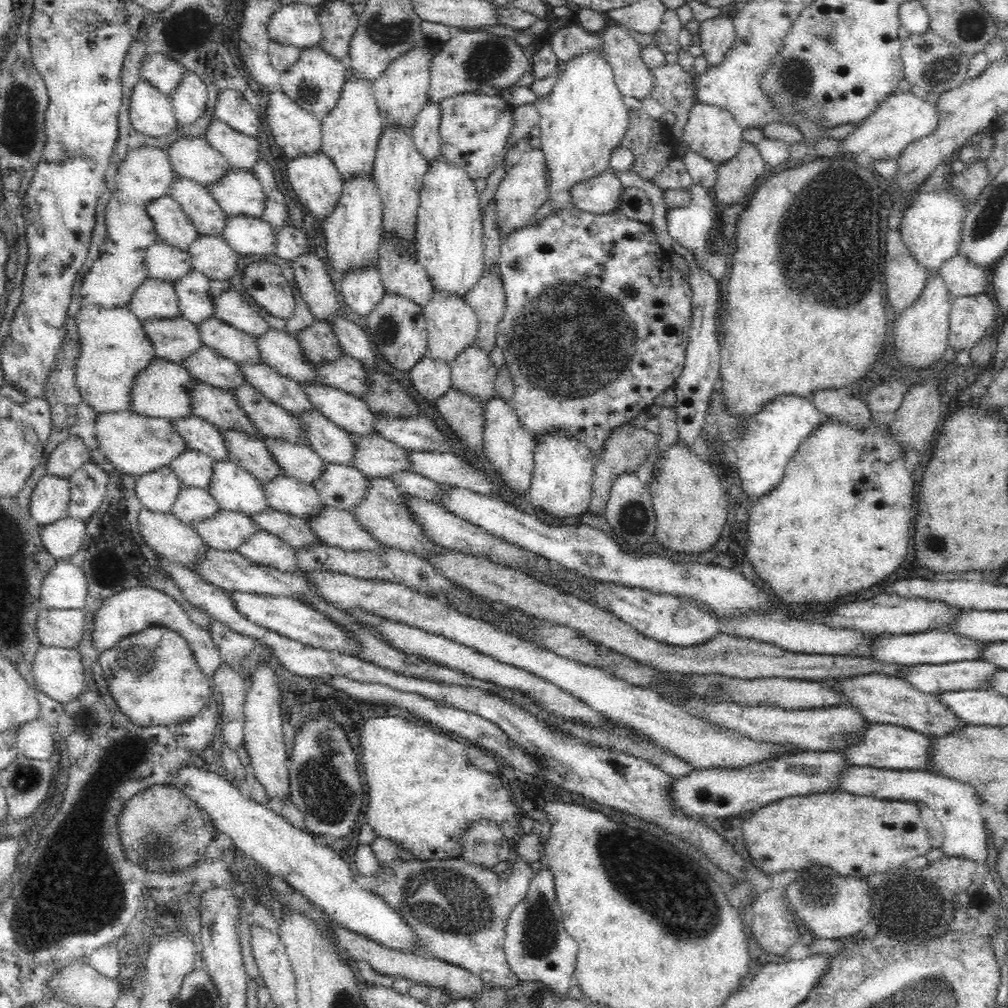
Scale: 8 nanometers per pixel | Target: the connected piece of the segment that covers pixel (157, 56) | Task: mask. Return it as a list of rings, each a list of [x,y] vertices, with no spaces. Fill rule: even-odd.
[[[153,52],[139,60],[138,74],[140,79],[148,81],[169,96],[184,70],[184,65],[172,60],[164,52]]]

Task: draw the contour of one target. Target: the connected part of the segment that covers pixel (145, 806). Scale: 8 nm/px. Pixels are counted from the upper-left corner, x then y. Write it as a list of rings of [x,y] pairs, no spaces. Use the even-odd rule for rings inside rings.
[[[169,784],[146,788],[132,796],[120,816],[120,838],[130,860],[140,860],[146,870],[166,872],[192,867],[207,854],[217,828],[212,819]]]

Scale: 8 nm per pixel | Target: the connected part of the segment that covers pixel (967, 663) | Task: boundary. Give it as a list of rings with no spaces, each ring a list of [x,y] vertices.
[[[986,659],[916,664],[910,665],[904,679],[922,692],[940,695],[952,691],[990,689],[996,674],[1002,670],[1004,667]]]

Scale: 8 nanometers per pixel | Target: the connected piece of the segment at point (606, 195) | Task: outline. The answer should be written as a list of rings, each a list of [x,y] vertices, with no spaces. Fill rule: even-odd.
[[[609,170],[572,190],[576,208],[591,213],[610,213],[619,208],[624,187],[616,173]]]

